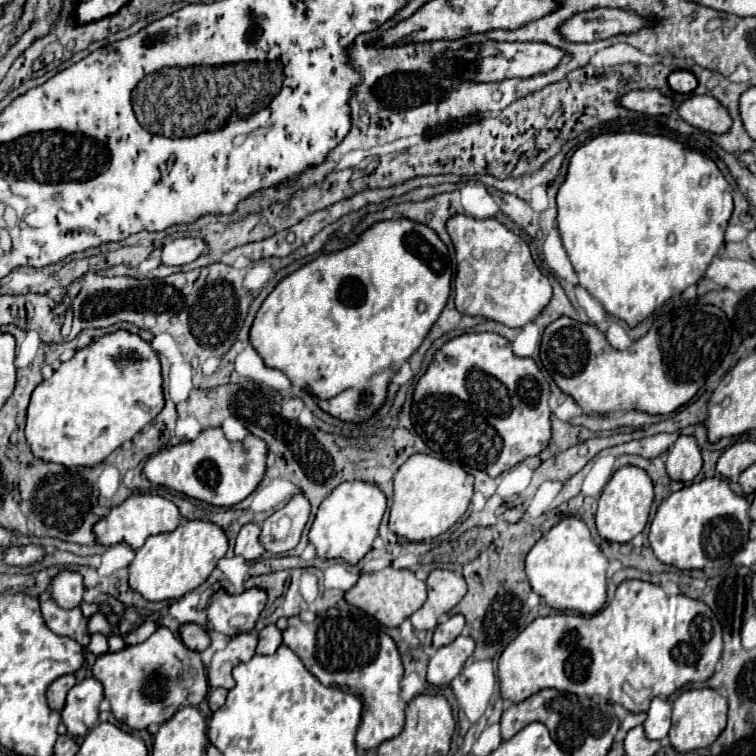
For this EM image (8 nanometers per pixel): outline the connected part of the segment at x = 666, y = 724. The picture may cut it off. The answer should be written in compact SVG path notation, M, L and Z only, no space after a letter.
M655 697L647 711L647 721L643 723L645 735L649 739L663 739L671 729L671 703L667 699Z

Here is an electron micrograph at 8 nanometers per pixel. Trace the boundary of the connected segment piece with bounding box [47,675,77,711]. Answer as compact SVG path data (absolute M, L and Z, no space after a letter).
M65 675L65 677L57 679L57 681L53 681L53 683L51 683L51 687L49 687L49 691L47 691L49 707L51 707L51 709L61 711L61 709L63 709L63 705L65 705L67 691L69 691L75 683L77 683L75 675Z

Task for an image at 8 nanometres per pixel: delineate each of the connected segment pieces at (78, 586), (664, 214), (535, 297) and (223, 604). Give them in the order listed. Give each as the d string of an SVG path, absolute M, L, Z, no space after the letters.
M61 571L51 583L51 595L61 609L75 609L83 603L83 577L75 571Z
M613 133L613 135L599 135L573 153L573 157L569 161L567 177L557 193L557 209L559 209L557 227L559 227L561 239L563 239L563 247L579 277L579 285L585 287L595 299L599 299L609 315L623 319L629 327L635 327L643 319L647 319L655 309L659 309L667 299L681 295L687 287L695 285L699 279L705 277L705 271L707 271L711 259L717 255L717 251L723 245L725 227L733 213L733 197L731 197L731 185L727 183L727 179L723 177L719 167L709 157L701 155L699 151L691 151L691 149L683 147L681 143L677 143L669 137L663 137L663 135Z
M455 215L447 231L457 251L455 305L463 315L477 315L507 327L525 327L551 301L551 283L535 265L523 239L503 227L497 219L473 219Z
M219 589L205 609L205 617L213 631L237 635L239 631L251 631L255 627L265 601L267 593L263 589L249 589L241 595L227 595L223 589Z

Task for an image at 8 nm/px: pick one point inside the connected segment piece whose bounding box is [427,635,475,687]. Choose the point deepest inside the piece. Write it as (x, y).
(444, 666)

